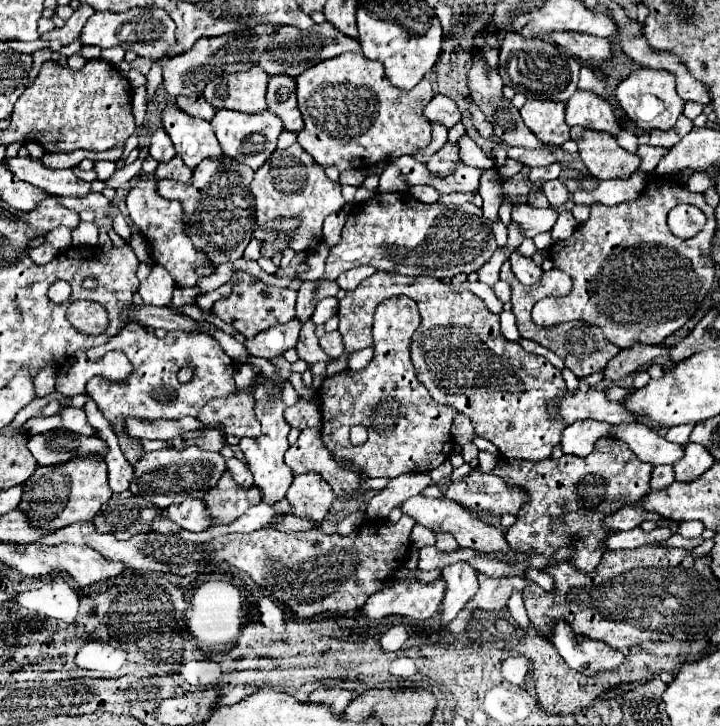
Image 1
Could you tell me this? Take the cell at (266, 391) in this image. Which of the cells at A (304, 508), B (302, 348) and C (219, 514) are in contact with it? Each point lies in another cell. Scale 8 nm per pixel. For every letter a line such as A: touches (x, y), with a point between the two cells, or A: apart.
A: touches (289, 487)
B: apart
C: touches (260, 491)

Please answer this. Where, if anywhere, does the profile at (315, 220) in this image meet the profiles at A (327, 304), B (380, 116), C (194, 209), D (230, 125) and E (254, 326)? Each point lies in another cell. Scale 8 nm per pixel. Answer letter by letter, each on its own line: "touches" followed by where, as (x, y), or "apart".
A: apart
B: touches (310, 155)
C: touches (254, 199)
D: touches (266, 159)
E: apart

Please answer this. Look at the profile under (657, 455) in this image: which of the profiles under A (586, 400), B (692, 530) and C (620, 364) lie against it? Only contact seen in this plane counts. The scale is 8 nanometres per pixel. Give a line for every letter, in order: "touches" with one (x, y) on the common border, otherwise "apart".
A: touches (626, 423)
B: apart
C: apart

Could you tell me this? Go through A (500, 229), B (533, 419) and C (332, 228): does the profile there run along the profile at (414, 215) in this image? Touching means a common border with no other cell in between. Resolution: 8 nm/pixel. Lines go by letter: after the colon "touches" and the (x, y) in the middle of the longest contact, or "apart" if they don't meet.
A: touches (494, 236)
B: touches (410, 275)
C: touches (341, 232)

